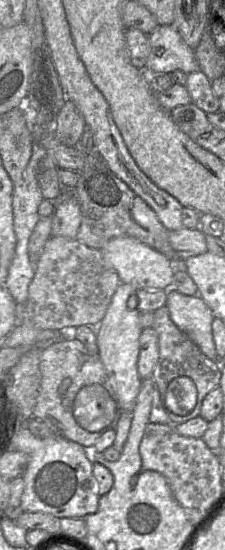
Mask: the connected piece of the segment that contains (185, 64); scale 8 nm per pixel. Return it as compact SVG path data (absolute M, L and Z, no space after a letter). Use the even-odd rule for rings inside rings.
M159 25L147 35L151 46L147 72L165 74L181 70L189 74L199 71L195 50L183 40L173 25Z

